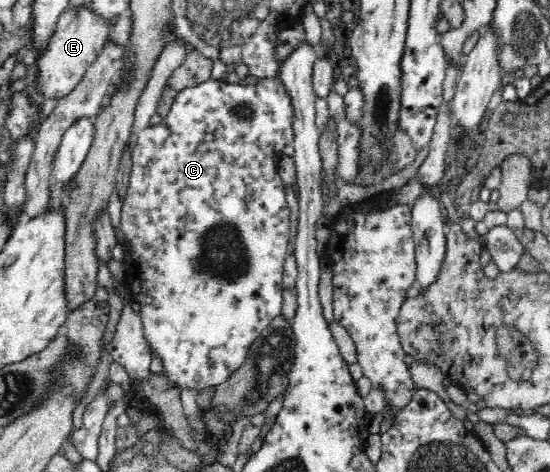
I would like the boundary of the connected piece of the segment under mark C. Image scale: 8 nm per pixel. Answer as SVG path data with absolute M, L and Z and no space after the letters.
M279 77L260 79L252 85L209 79L197 86L187 86L179 90L167 114L162 117L161 124L157 126L147 124L135 138L132 148L131 178L120 214L120 226L125 238L123 261L126 264L125 274L133 298L140 304L139 313L149 350L151 354L161 358L162 372L165 372L169 384L173 384L179 391L183 388L203 391L210 386L218 387L227 382L244 363L247 352L257 336L267 331L269 323L275 317L282 316L283 290L288 289L283 274L286 256L291 246L292 212L286 200L285 186L277 170L282 148L294 142L291 118L293 118L291 97Z

